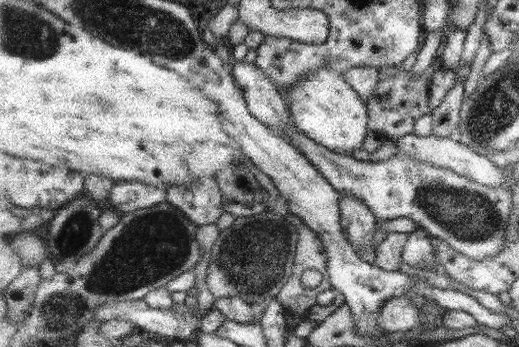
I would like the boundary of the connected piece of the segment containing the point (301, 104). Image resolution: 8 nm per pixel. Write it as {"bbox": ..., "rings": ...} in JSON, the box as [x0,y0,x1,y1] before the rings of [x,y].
{"bbox":[286,68,371,154],"rings":[[[331,68],[313,70],[286,91],[286,99],[295,116],[294,125],[304,135],[340,154],[364,149],[365,139],[371,135],[371,112],[344,73]]]}

